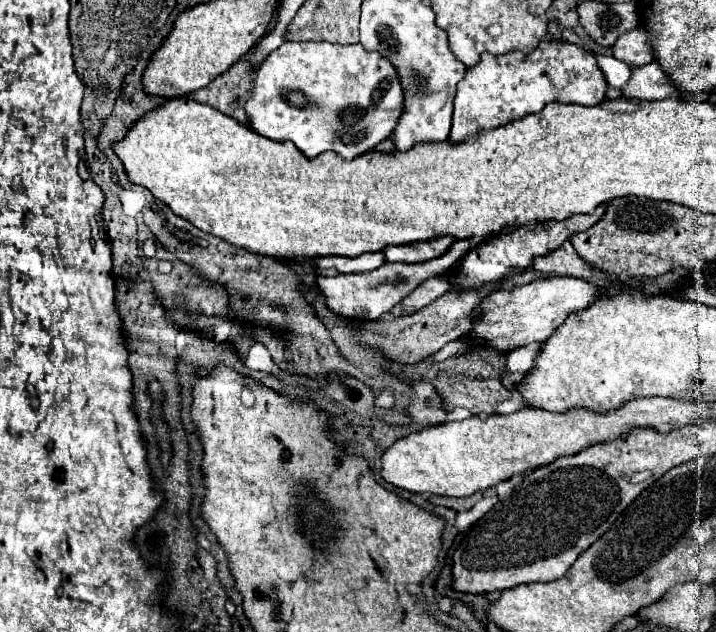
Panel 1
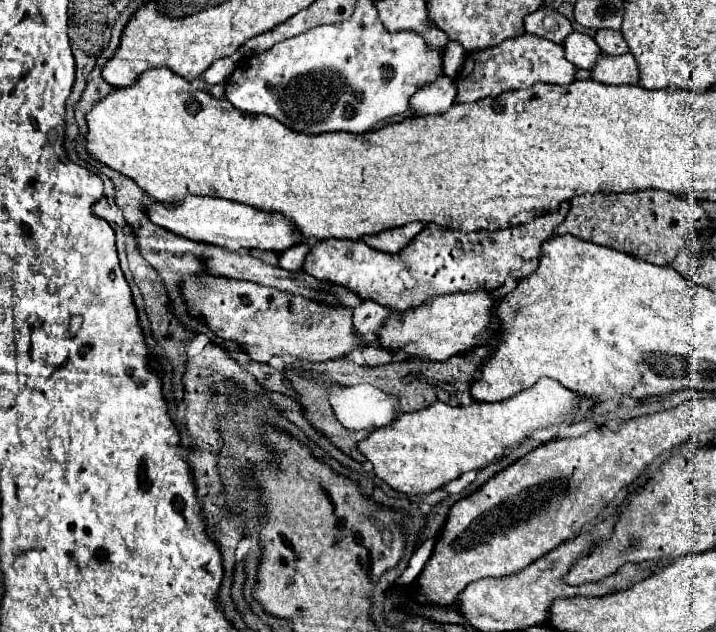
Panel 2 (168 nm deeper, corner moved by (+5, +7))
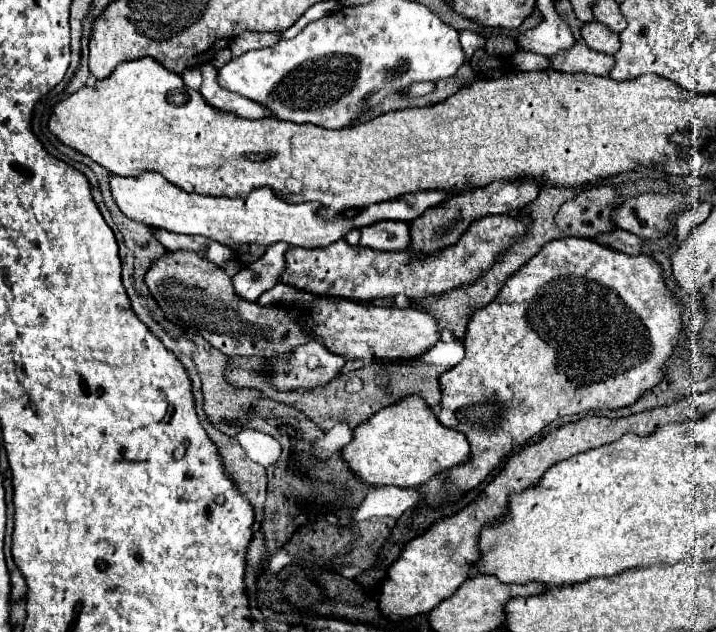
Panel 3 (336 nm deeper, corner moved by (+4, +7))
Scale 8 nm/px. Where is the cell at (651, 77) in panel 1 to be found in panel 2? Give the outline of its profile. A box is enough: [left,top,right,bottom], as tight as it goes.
[590,53,638,85]

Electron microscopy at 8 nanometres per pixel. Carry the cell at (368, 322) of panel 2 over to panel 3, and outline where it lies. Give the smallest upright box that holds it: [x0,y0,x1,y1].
[271,341,345,389]

